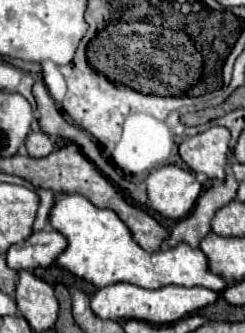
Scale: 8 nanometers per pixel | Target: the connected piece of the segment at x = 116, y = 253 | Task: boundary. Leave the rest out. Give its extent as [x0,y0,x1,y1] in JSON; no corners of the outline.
[49,193,225,291]

